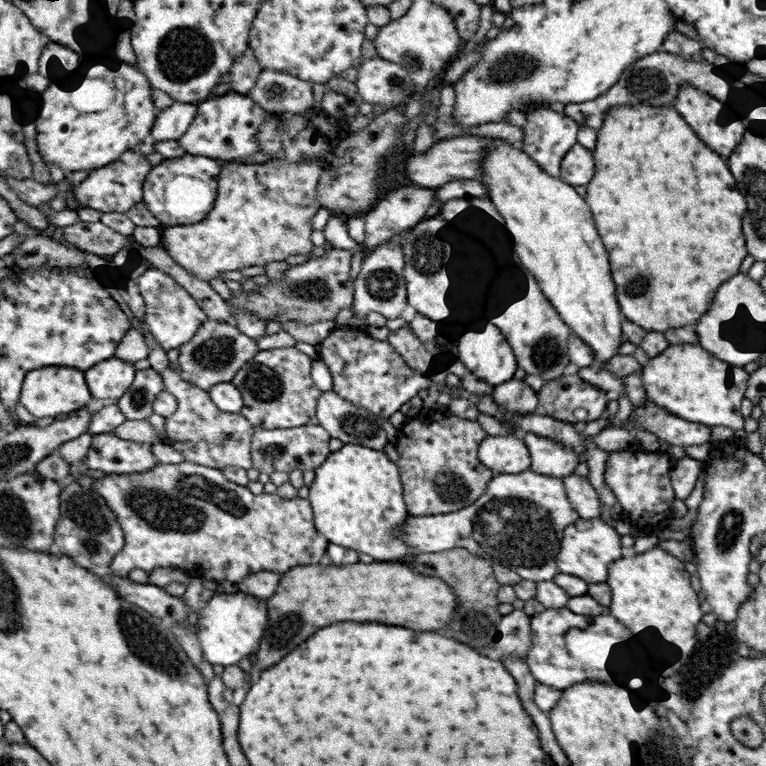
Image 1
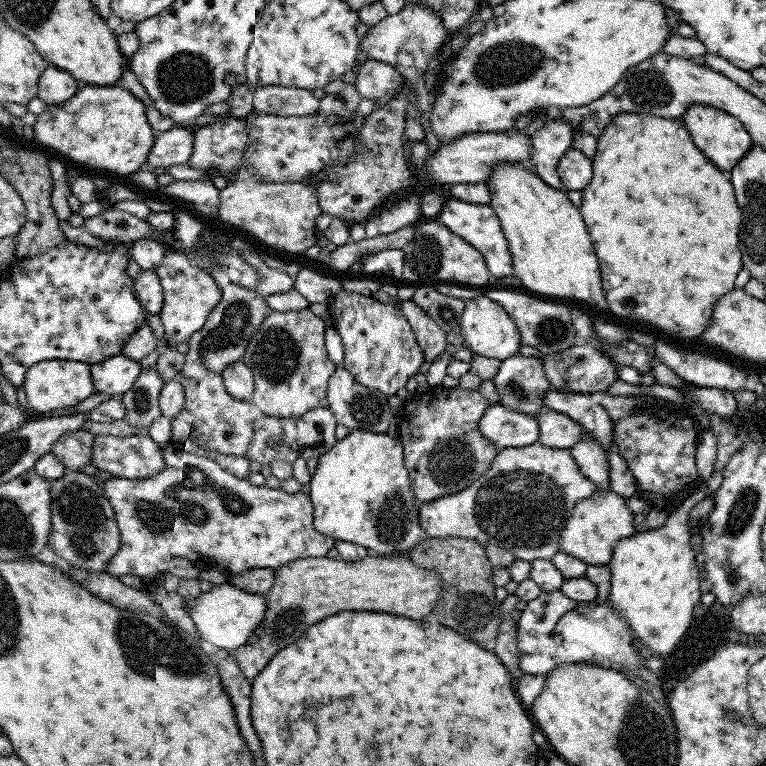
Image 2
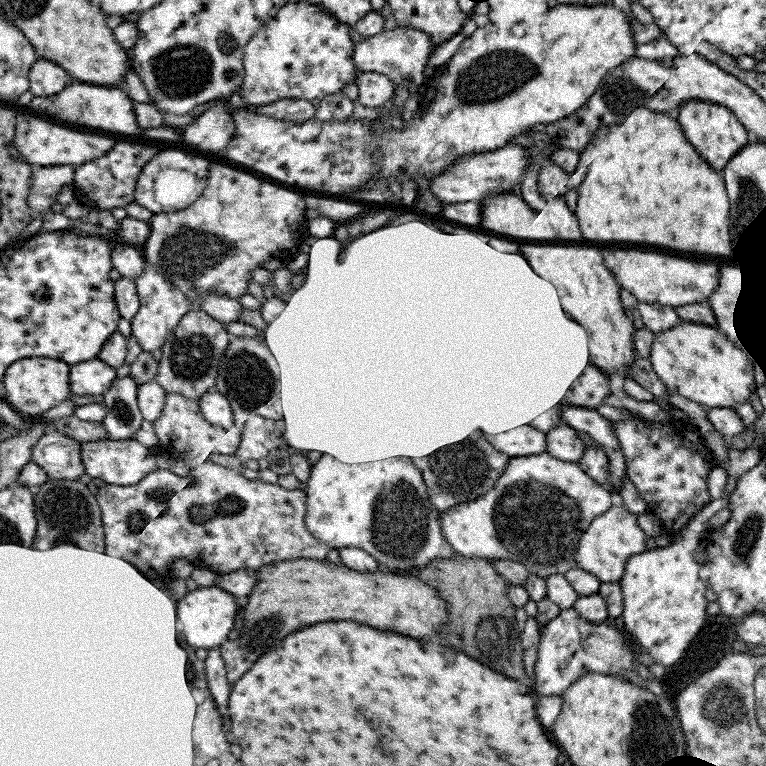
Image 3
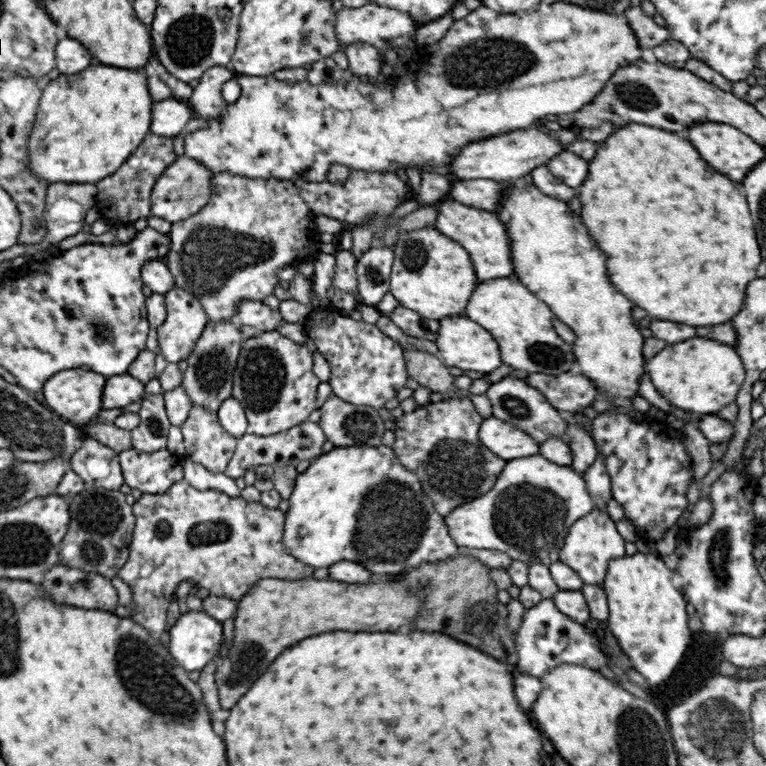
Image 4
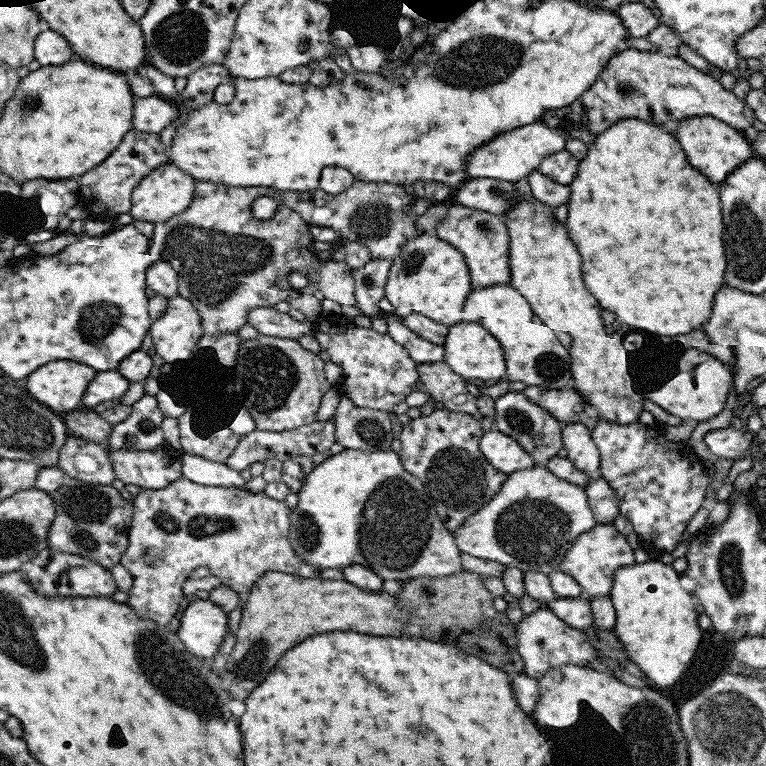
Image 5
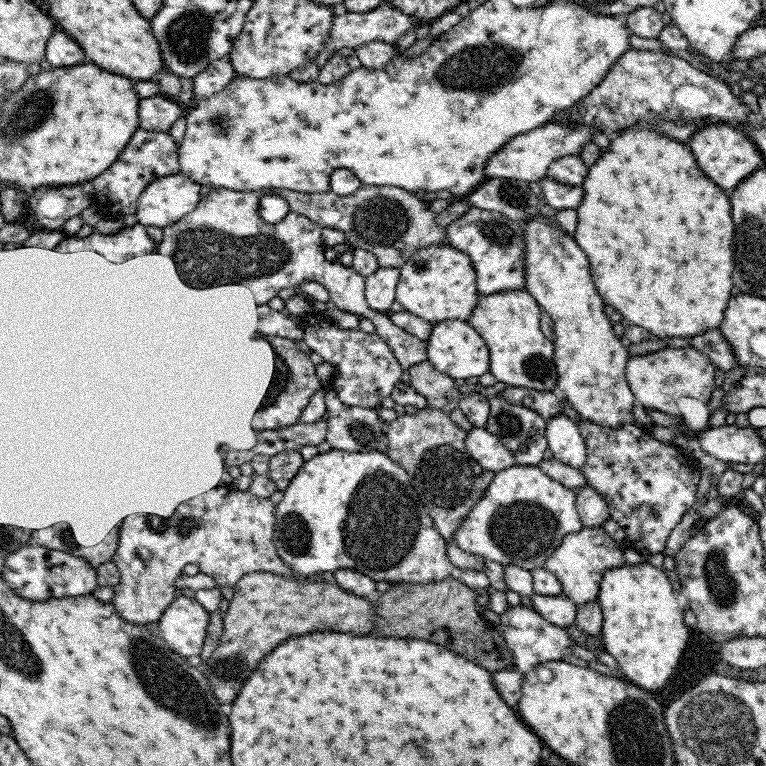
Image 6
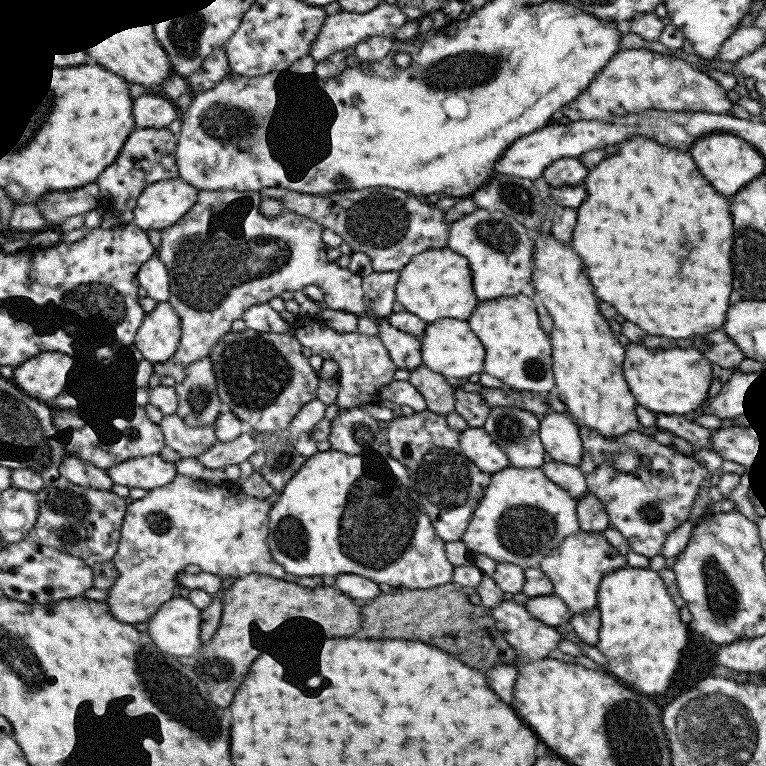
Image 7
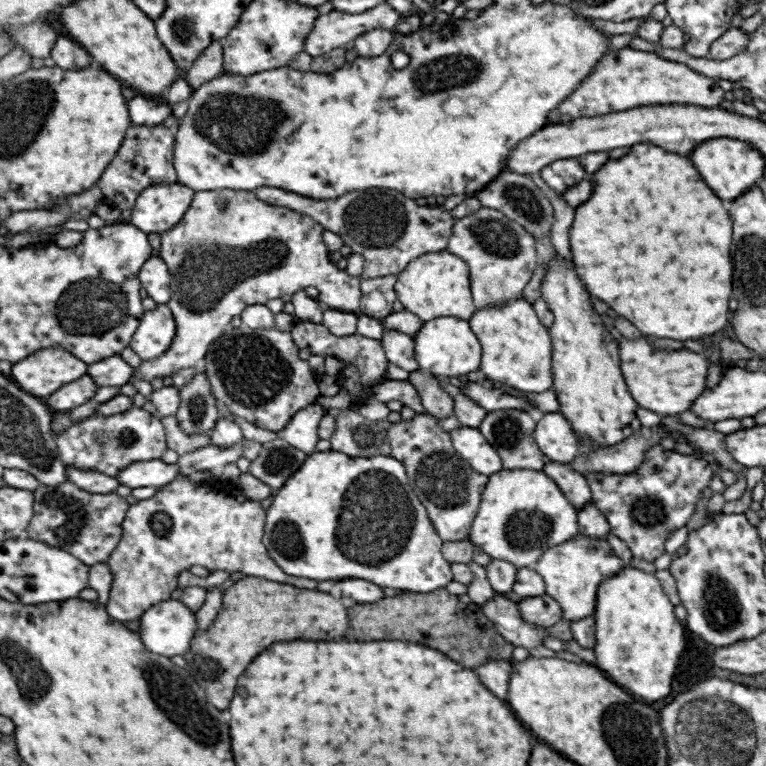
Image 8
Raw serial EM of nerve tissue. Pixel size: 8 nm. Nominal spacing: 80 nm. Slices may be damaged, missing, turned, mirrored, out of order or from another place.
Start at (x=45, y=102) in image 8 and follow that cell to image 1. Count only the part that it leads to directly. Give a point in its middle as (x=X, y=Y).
(x=83, y=122)

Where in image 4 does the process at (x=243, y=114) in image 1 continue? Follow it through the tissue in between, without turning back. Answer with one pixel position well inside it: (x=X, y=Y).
(x=206, y=101)

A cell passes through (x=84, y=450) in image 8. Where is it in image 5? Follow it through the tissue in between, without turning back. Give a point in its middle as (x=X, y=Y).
(x=142, y=431)

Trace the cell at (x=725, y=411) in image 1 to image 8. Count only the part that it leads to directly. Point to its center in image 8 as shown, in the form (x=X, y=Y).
(x=665, y=382)

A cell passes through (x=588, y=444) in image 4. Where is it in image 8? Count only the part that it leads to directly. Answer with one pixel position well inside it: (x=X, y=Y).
(x=554, y=437)

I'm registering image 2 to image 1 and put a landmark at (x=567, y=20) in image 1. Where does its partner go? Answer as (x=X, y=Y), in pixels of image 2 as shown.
(x=566, y=18)

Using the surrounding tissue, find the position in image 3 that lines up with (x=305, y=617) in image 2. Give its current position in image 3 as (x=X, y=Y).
(x=296, y=620)

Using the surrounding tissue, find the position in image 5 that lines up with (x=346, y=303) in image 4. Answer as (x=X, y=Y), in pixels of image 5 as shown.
(x=359, y=313)

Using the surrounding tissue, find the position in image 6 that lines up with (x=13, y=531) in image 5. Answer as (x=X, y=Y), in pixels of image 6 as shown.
(x=3, y=529)

